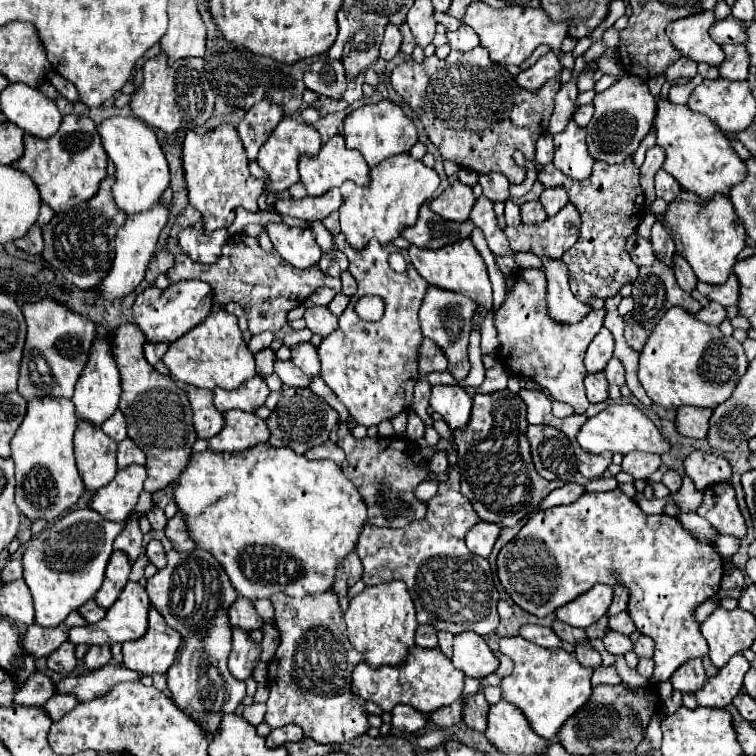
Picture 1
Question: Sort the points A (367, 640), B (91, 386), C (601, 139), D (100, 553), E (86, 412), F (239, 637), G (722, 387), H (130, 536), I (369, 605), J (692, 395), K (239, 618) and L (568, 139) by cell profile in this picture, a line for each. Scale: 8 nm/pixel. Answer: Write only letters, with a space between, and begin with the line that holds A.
A I
B E
C
D
F
G J
H
K
L

